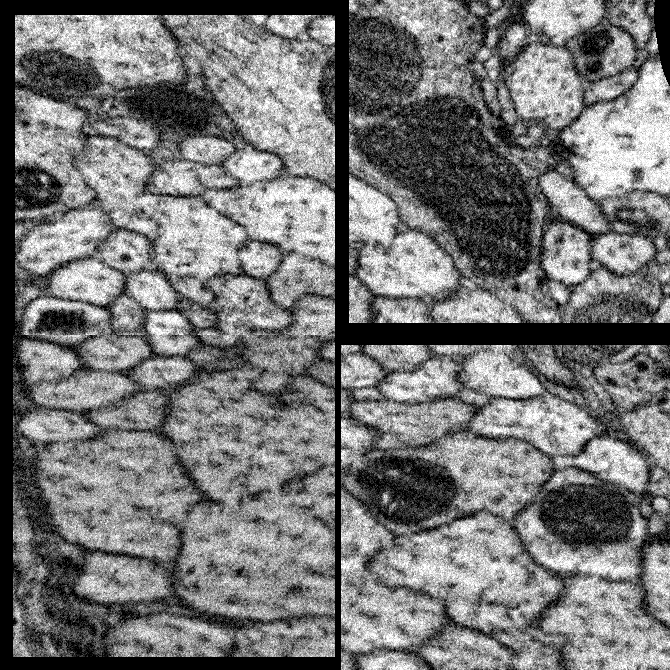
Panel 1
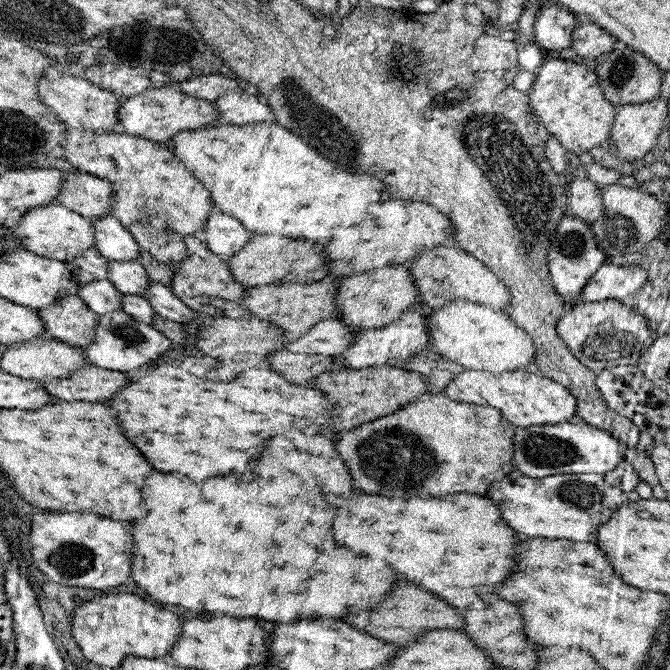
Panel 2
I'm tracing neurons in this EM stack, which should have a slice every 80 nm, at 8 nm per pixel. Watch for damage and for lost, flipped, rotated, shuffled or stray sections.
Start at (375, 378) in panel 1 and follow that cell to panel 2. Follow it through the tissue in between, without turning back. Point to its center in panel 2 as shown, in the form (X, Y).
(329, 337)

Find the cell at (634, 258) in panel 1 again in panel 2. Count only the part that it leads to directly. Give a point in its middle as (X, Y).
(609, 283)

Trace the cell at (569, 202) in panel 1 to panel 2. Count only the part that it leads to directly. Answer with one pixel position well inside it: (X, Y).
(586, 202)

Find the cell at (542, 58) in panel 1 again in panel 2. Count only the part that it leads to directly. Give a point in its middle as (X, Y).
(568, 98)

